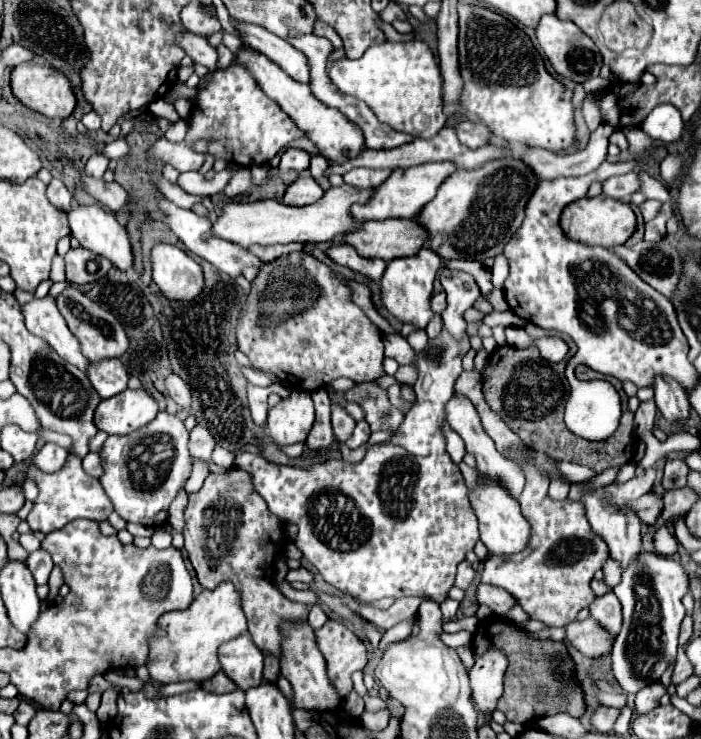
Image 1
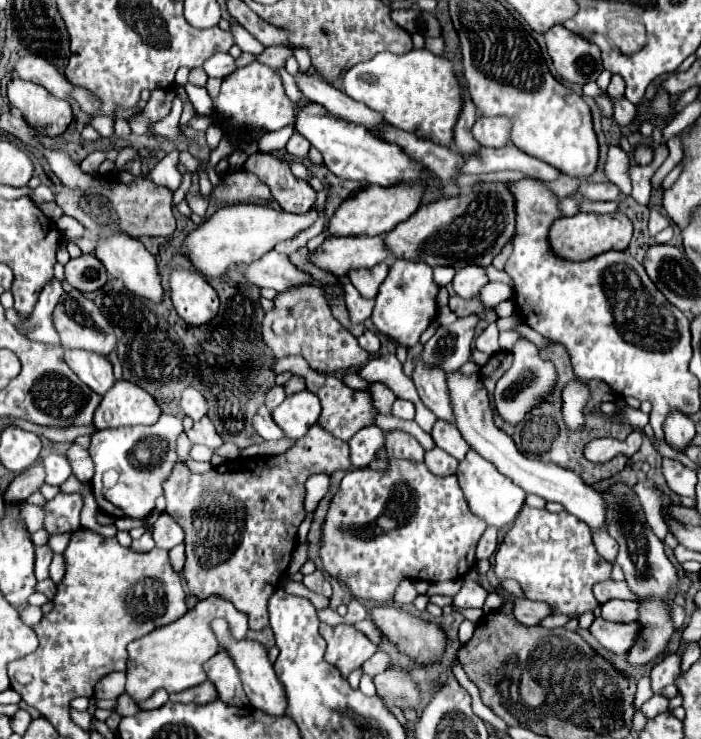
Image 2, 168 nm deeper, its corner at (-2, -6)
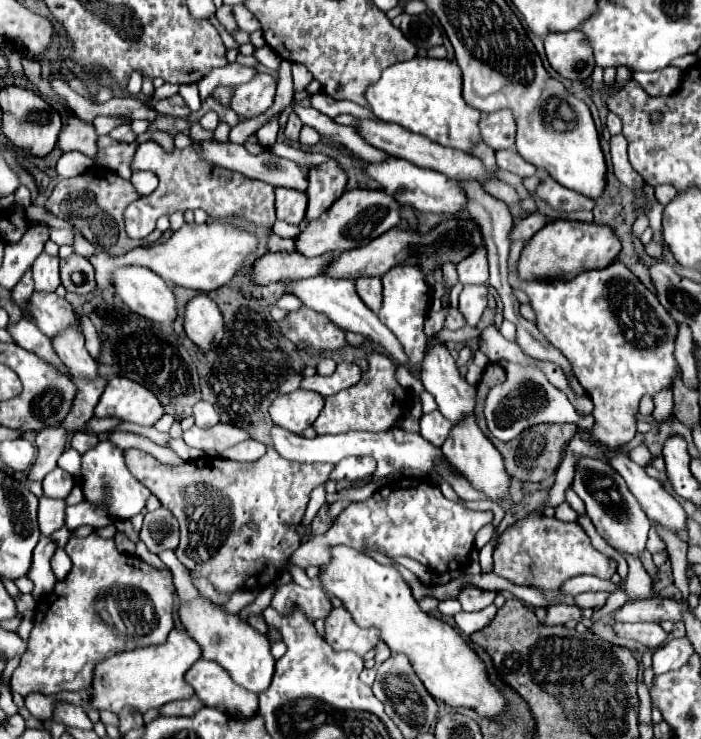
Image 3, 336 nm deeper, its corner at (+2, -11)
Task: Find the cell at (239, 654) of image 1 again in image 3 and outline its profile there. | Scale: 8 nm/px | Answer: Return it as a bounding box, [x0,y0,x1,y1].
[185,659,257,717]

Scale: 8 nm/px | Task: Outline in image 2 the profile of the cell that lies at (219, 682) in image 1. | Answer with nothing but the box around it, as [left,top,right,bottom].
[169,682,217,704]

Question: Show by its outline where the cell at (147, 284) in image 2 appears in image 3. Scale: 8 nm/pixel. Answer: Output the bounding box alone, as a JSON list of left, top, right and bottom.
[113,265,177,323]

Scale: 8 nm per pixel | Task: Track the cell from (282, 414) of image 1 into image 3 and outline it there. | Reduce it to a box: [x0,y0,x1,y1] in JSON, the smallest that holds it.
[269,389,323,435]

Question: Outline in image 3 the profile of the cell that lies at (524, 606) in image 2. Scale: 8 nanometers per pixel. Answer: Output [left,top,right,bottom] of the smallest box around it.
[543,605,581,625]

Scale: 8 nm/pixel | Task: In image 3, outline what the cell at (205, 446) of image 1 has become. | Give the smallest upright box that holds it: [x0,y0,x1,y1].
[183,423,249,457]

